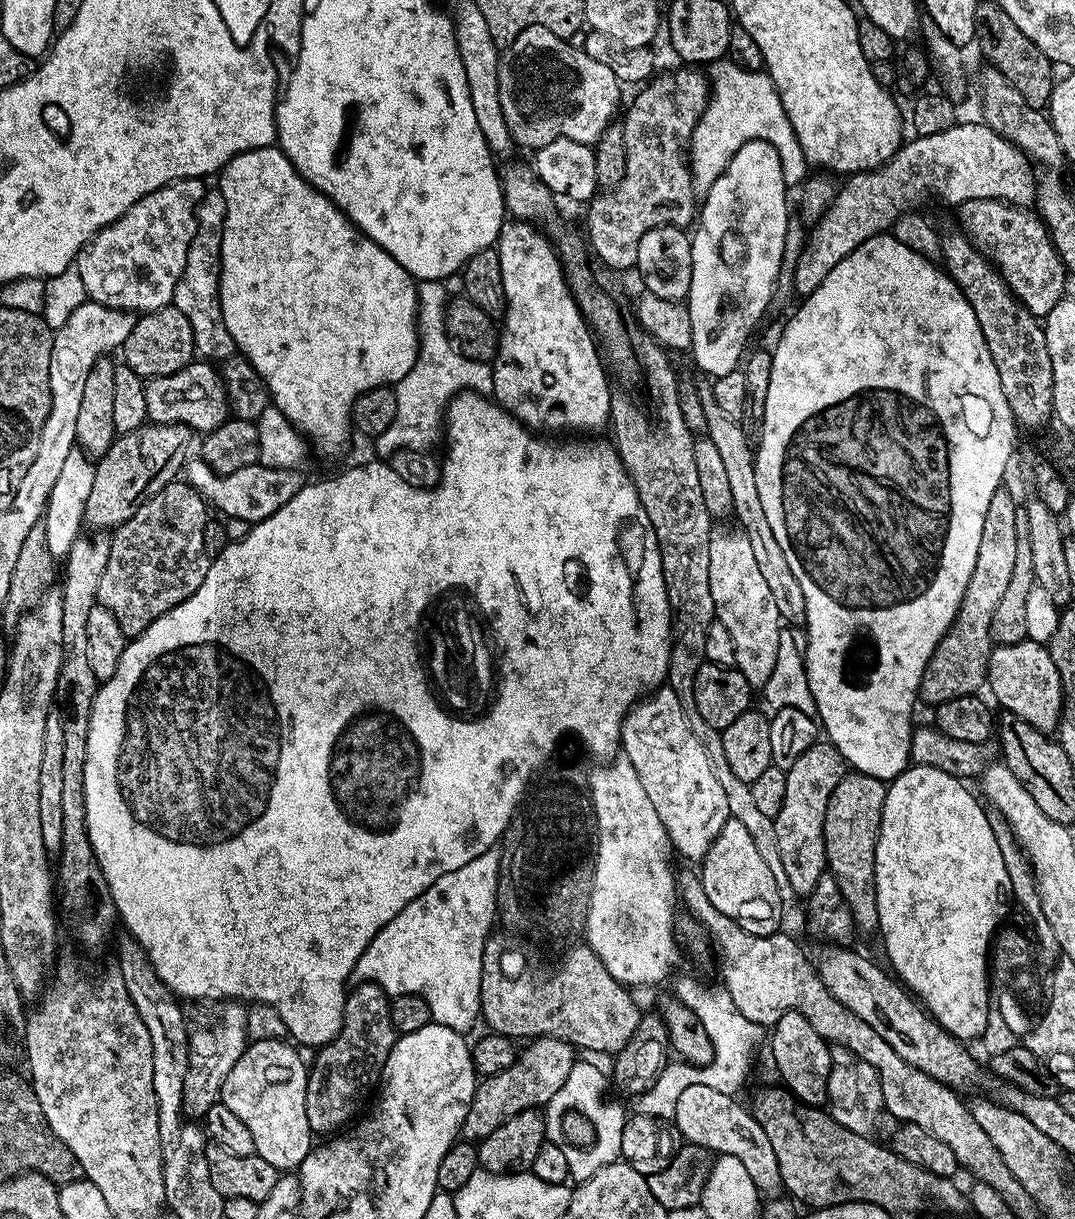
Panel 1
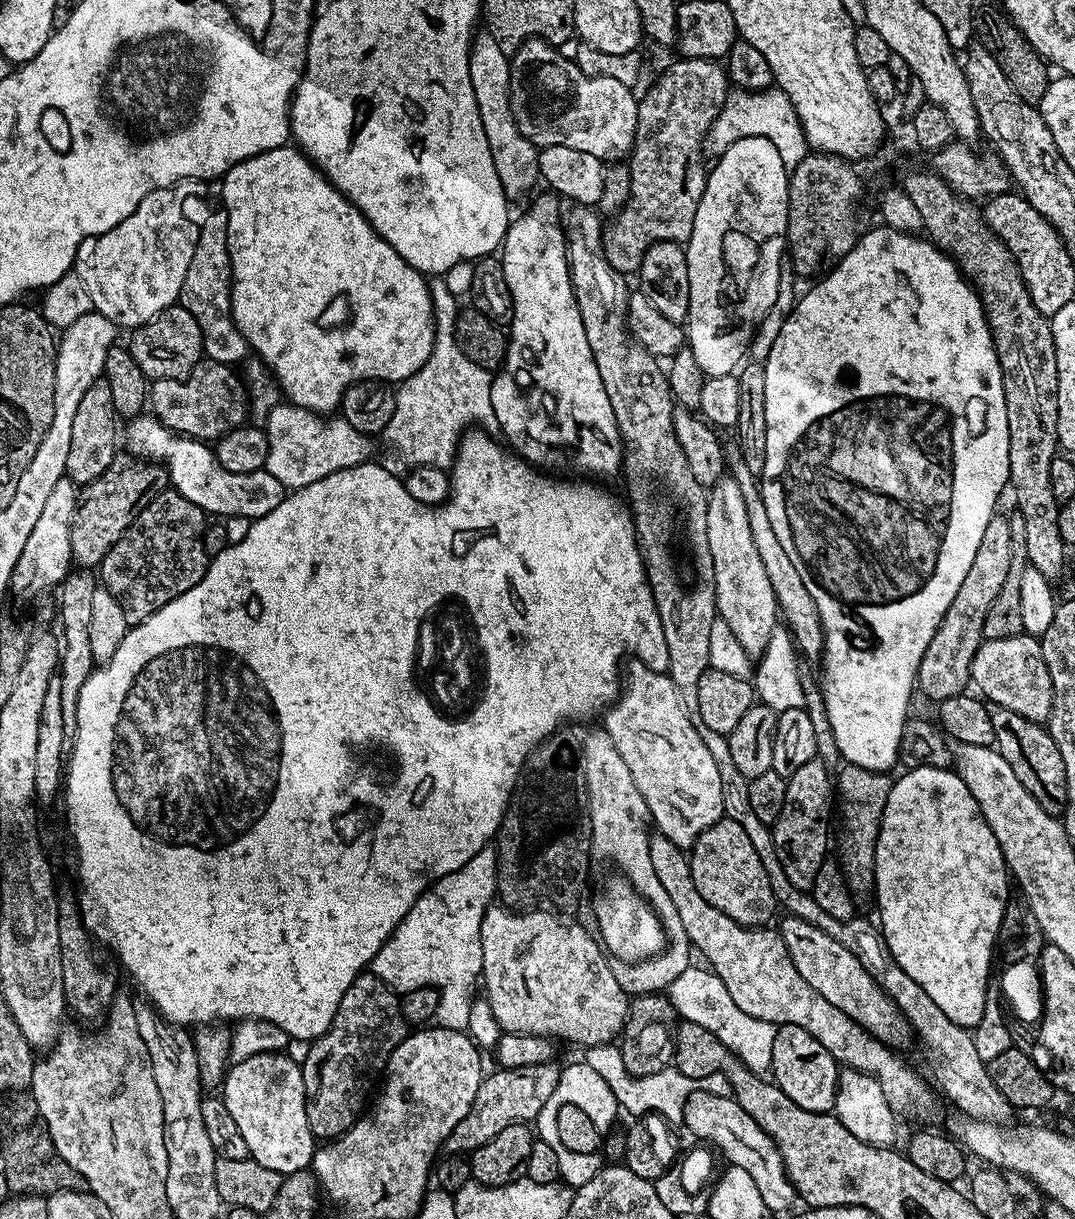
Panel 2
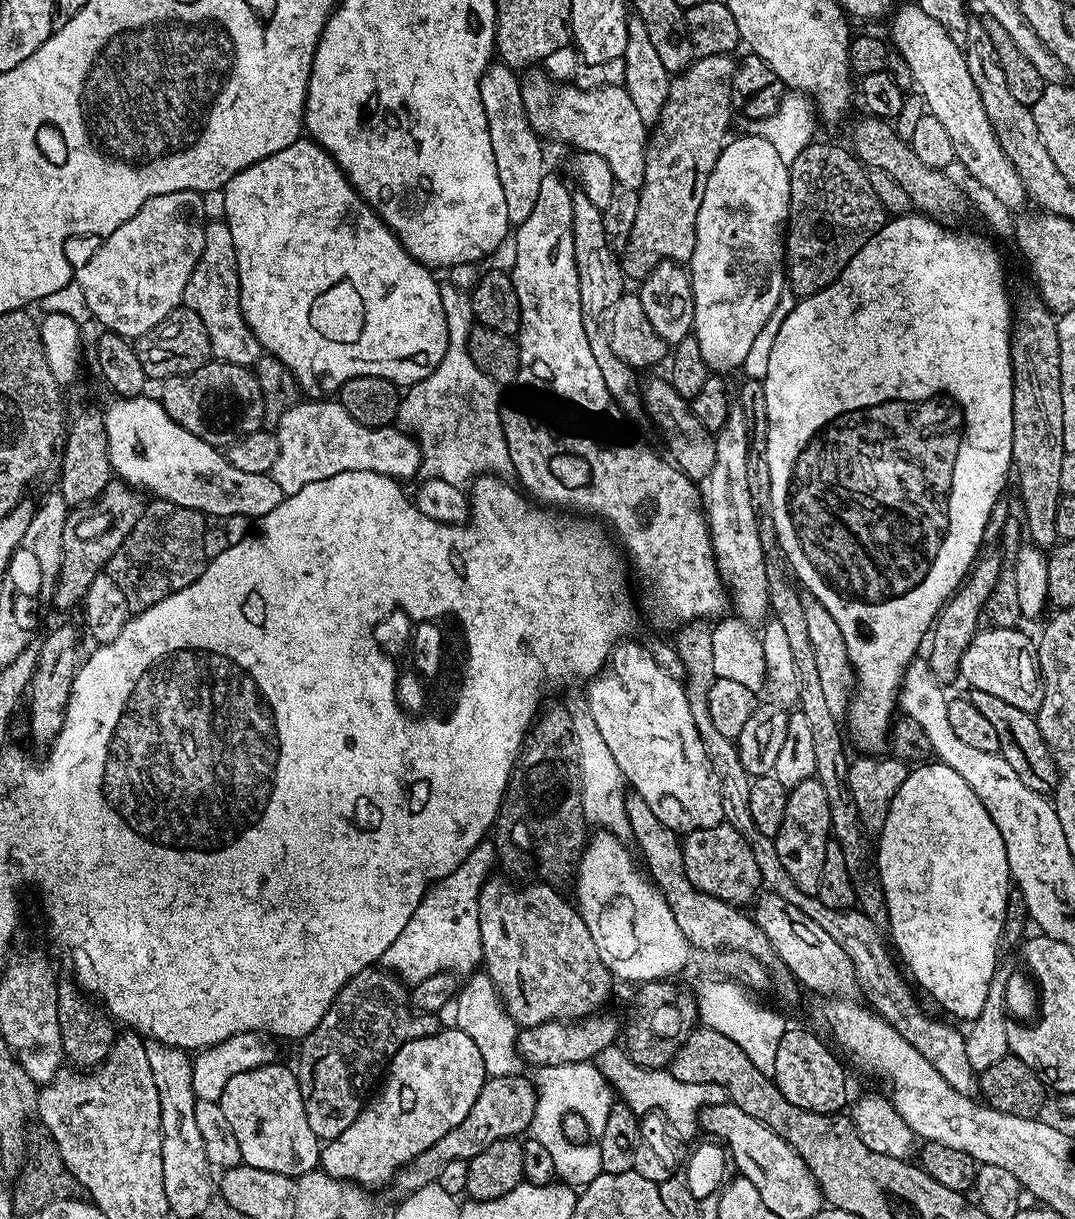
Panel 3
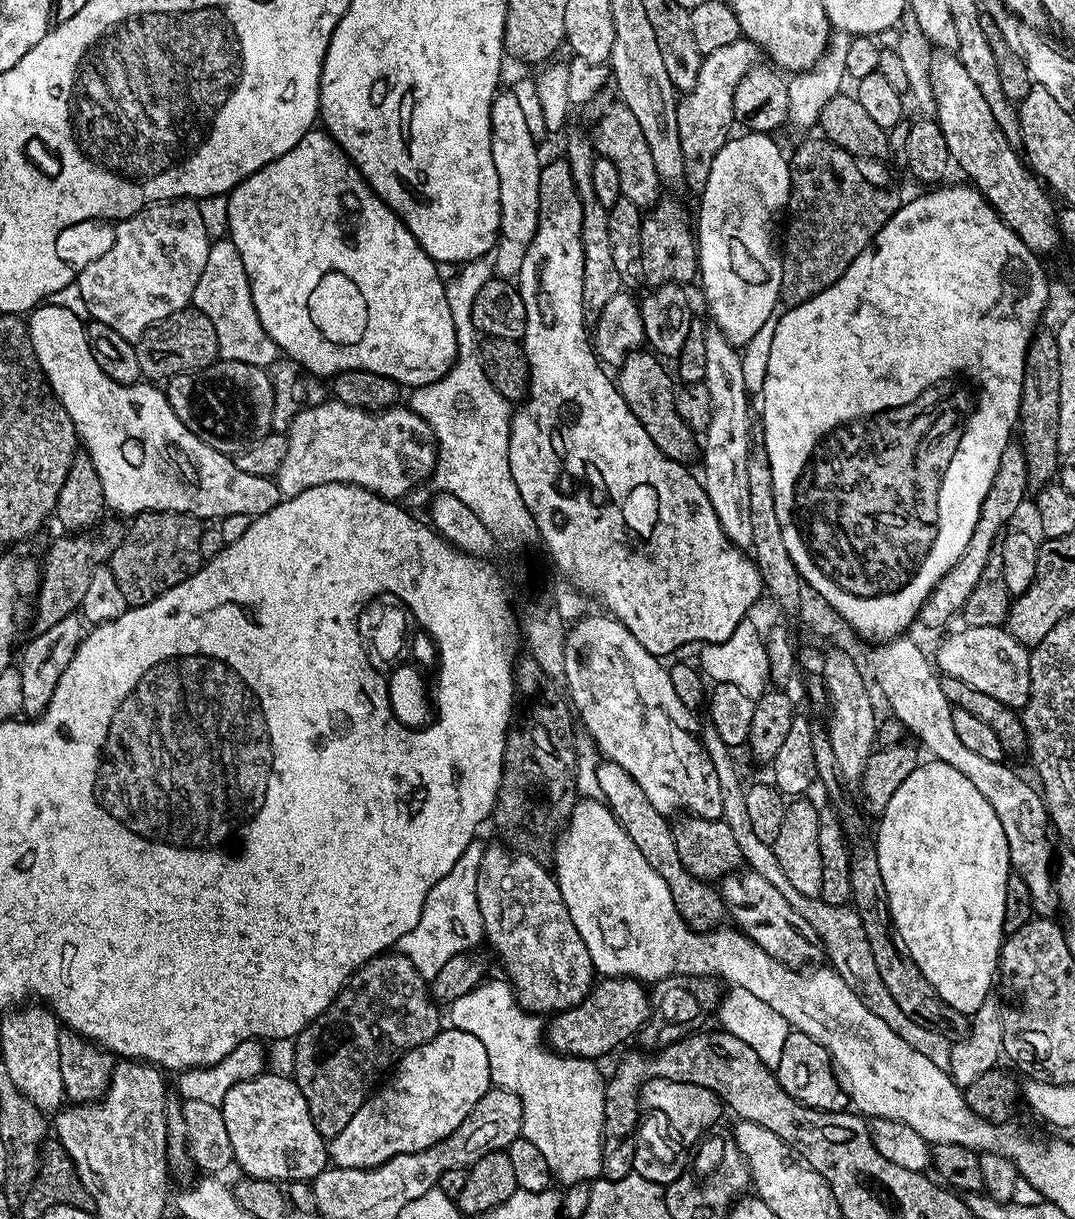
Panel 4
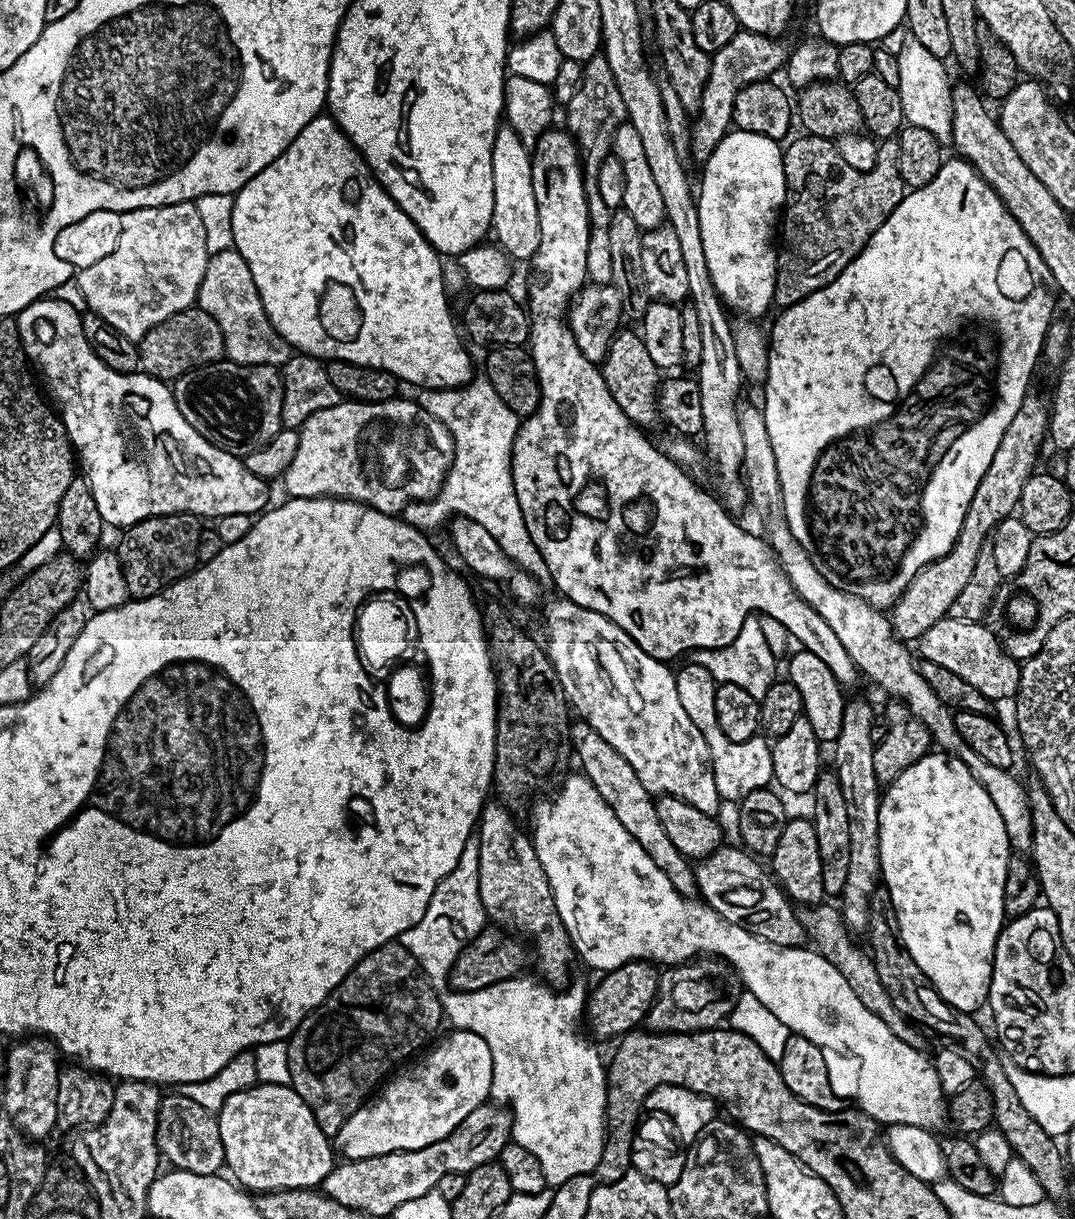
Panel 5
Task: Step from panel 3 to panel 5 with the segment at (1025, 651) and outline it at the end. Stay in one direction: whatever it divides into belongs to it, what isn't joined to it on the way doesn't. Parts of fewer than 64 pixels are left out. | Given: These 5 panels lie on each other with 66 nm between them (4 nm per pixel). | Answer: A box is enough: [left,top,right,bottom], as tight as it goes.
[919,618,1021,702]

